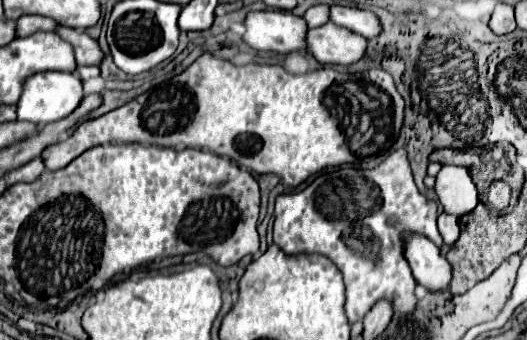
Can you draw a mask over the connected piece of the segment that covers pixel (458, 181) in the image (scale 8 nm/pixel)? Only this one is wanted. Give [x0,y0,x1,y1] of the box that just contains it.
[436,166,478,216]

